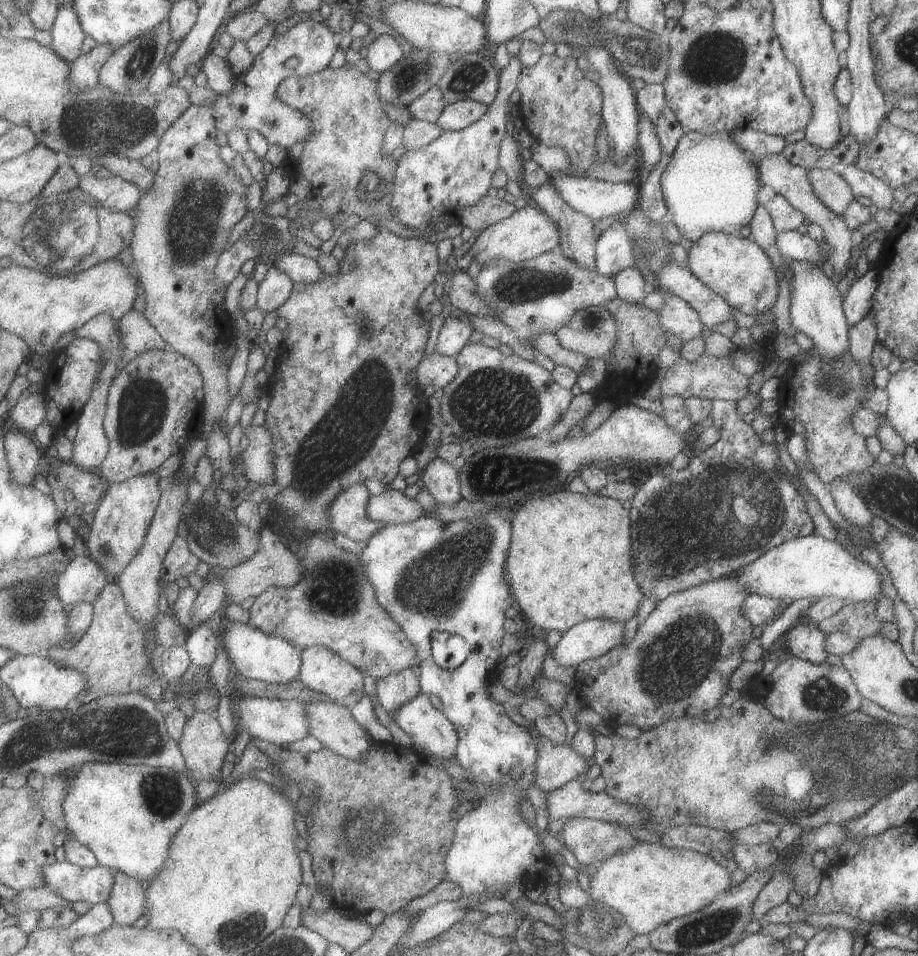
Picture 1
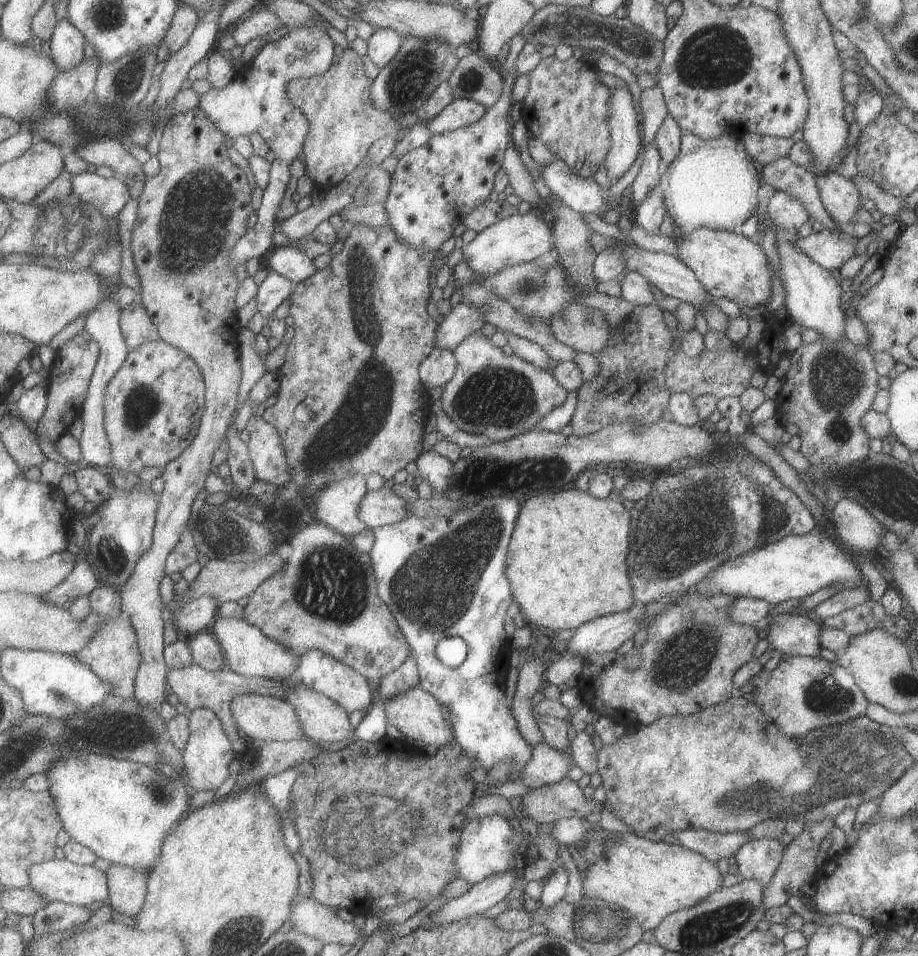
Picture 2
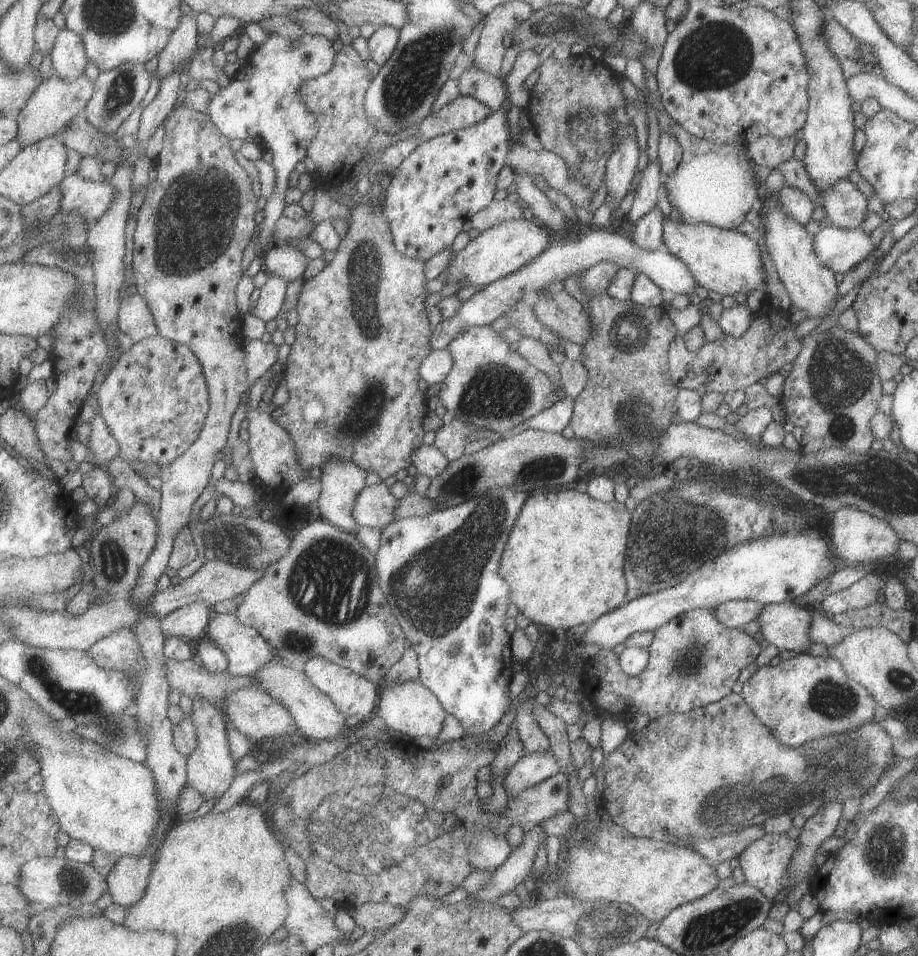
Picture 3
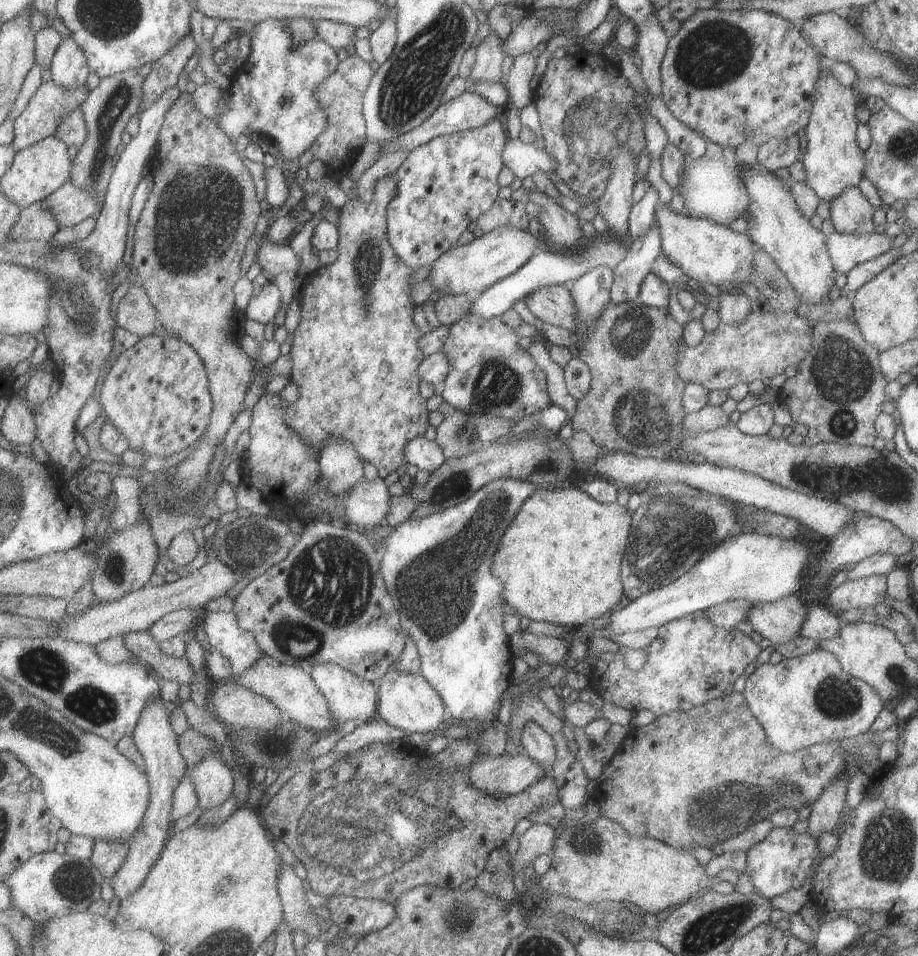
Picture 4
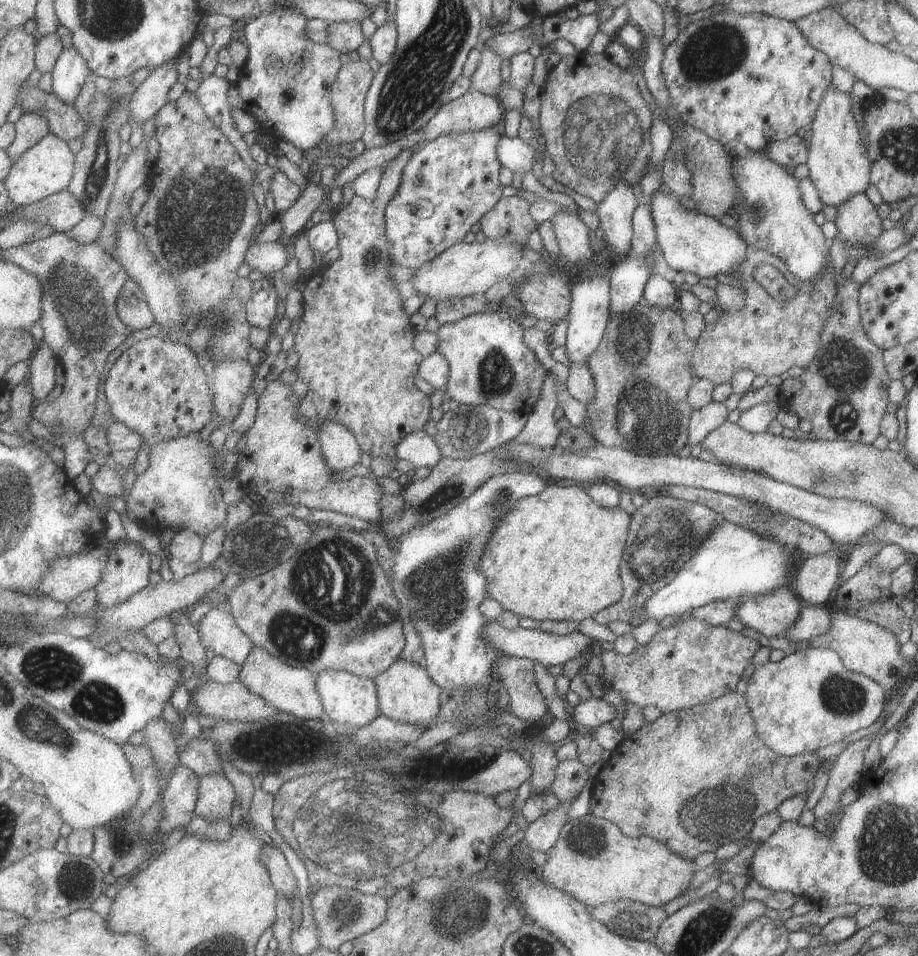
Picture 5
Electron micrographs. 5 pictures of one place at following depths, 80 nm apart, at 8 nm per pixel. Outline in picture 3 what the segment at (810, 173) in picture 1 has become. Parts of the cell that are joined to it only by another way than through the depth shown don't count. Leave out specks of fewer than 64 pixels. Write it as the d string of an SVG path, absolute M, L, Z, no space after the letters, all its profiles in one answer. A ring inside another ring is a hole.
M845 178L820 193L820 206L836 228L866 229L873 222L873 216L867 211L867 198Z

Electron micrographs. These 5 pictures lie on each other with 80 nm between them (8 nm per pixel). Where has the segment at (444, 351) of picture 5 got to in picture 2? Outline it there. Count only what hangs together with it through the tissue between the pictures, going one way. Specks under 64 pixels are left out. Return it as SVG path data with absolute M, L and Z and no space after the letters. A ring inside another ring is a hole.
M476 331L451 350L456 368L451 380L442 386L442 412L458 430L505 442L535 429L539 418L563 404L568 393L547 370L535 368L514 354L505 356L489 339Z

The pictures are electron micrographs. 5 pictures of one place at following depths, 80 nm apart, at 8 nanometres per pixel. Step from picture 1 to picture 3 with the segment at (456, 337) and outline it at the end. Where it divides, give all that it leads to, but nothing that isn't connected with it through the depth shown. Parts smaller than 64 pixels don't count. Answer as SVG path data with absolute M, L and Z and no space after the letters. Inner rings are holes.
M585 225L579 229L579 236L575 238L570 236L553 238L548 247L527 265L521 266L516 272L507 277L499 278L487 284L479 292L474 293L466 302L463 302L454 316L442 319L435 326L435 330L431 332L431 338L429 338L429 346L432 350L445 349L445 346L464 329L471 328L471 326L489 325L493 320L501 317L502 313L513 302L526 299L532 303L541 290L553 287L555 282L562 284L565 278L577 274L579 270L581 272L587 271L593 264L597 264L601 260L613 262L613 264L617 264L619 269L635 270L635 272L643 274L667 297L685 294L694 299L693 290L697 284L693 281L689 268L681 260L664 249L643 250L643 248L635 248L626 234L622 235L609 229L597 229Z

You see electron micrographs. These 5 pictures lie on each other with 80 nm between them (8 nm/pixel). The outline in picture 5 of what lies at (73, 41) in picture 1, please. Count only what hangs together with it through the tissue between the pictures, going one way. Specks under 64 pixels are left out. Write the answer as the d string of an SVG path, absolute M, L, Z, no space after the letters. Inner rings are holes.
M75 47L64 49L53 72L54 92L62 101L73 105L91 71L88 60Z

